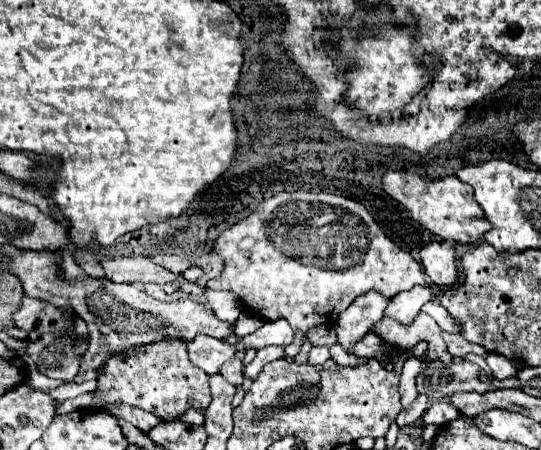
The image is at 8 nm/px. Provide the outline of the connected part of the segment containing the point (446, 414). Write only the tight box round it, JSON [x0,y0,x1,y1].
[423,401,461,425]

